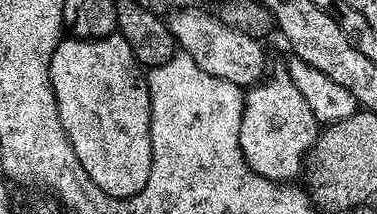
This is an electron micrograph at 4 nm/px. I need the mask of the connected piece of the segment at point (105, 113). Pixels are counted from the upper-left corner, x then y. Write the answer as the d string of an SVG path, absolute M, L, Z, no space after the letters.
M118 34L106 36L103 40L60 39L59 45L53 50L53 58L49 66L49 78L55 100L59 104L61 126L65 126L65 134L69 138L73 150L81 162L81 166L85 166L85 174L89 174L89 178L93 178L93 182L97 182L97 186L101 190L105 190L107 196L126 198L137 194L143 189L145 182L149 182L149 170L151 169L151 92L147 88L144 69L136 60L127 39Z

